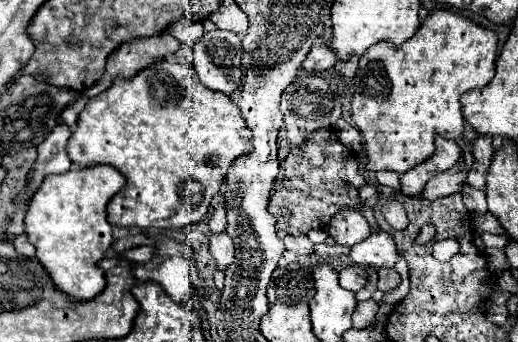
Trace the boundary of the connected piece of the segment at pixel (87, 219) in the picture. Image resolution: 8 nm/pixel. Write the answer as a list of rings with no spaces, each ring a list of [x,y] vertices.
[[[110,164],[48,174],[28,204],[24,226],[36,248],[36,258],[50,272],[58,288],[72,298],[90,300],[104,288],[104,272],[96,262],[108,254],[112,244],[106,204],[124,184],[126,178]]]

